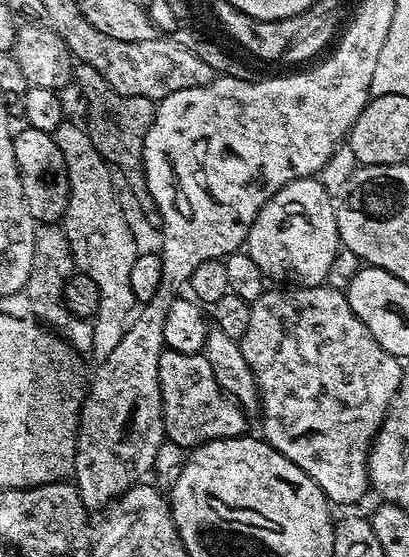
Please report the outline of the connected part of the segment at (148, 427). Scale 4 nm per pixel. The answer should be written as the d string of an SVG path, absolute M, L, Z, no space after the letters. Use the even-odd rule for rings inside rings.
M340 33L336 41L337 49L326 58L322 64L317 64L314 68L309 68L306 72L293 72L290 76L273 76L270 80L240 80L237 77L227 75L218 75L207 86L195 86L187 90L175 90L175 94L167 94L167 98L156 101L153 109L153 121L151 130L147 130L145 139L145 149L143 158L145 159L145 177L147 186L151 190L151 198L157 207L159 224L165 227L165 237L161 240L159 255L161 265L163 266L163 278L159 282L159 288L155 290L154 297L147 301L138 309L138 312L132 317L130 324L126 327L123 338L105 360L98 363L99 367L94 376L92 373L86 397L81 405L81 416L78 424L78 433L76 440L75 462L73 463L73 483L79 490L80 500L85 508L91 512L104 509L111 504L113 500L120 497L127 489L140 483L145 477L152 473L155 457L162 446L162 442L167 438L165 434L165 420L162 414L162 390L159 386L159 358L165 351L164 323L167 322L167 313L171 310L171 305L179 299L177 287L188 285L191 274L195 266L200 266L202 262L208 260L220 260L238 251L248 241L249 231L263 206L279 189L287 186L296 180L302 180L308 176L316 177L320 173L324 164L331 158L333 151L339 147L348 137L349 131L353 129L353 124L359 118L359 114L371 99L371 77L375 74L375 62L379 62L379 50L383 50L381 36L349 36Z

